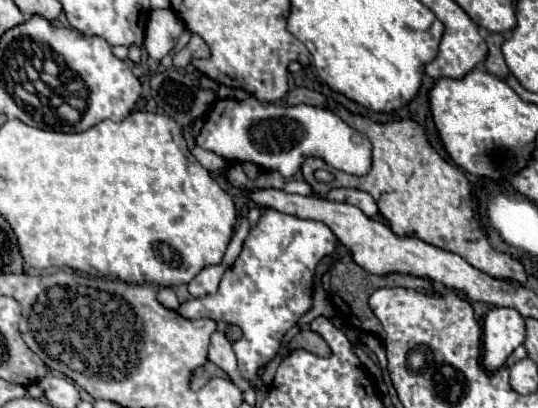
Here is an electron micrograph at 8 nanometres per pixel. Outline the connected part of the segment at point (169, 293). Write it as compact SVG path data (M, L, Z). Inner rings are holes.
M161 287L159 293L157 293L157 299L159 299L159 303L163 303L167 309L177 309L177 307L179 307L177 295L175 295L173 289L169 289L169 287Z

